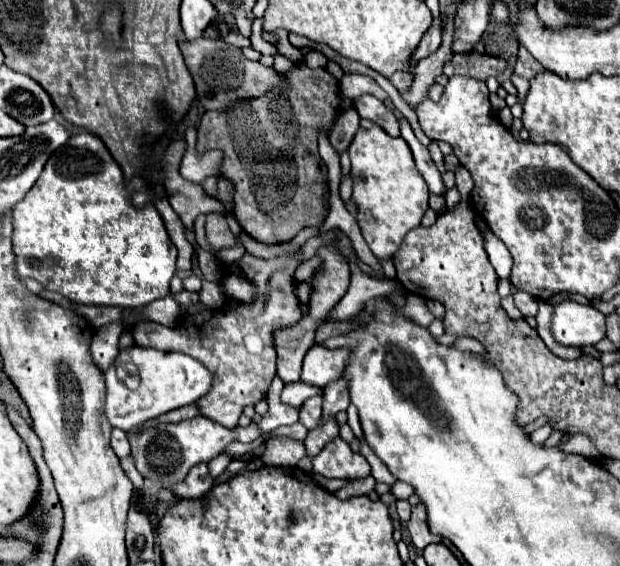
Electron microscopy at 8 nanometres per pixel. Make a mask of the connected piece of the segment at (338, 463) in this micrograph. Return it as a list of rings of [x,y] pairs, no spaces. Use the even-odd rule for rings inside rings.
[[[340,437],[324,445],[324,449],[312,459],[314,473],[326,479],[364,479],[370,475],[368,461],[350,449]]]

